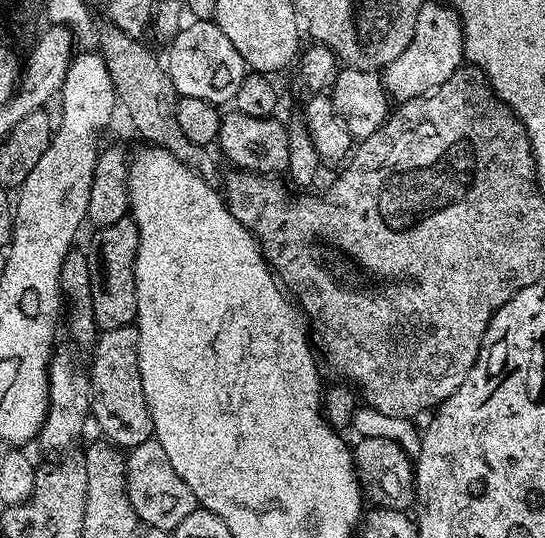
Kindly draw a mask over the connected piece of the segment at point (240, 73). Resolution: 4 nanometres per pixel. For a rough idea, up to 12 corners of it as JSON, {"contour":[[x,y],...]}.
{"contour":[[212,20],[169,41],[178,96],[233,103],[248,67]]}

